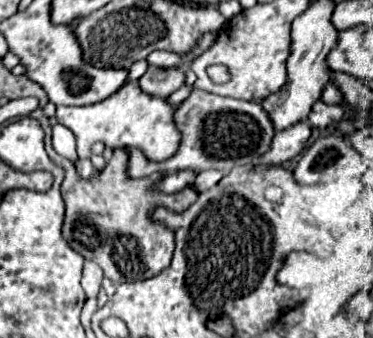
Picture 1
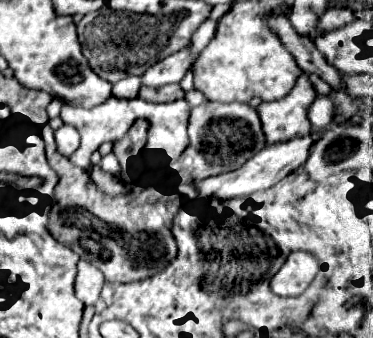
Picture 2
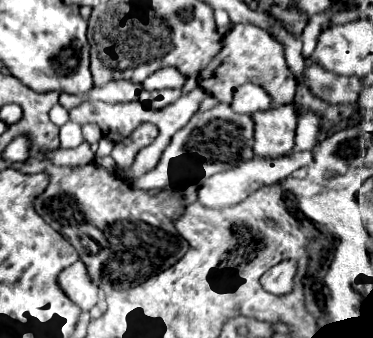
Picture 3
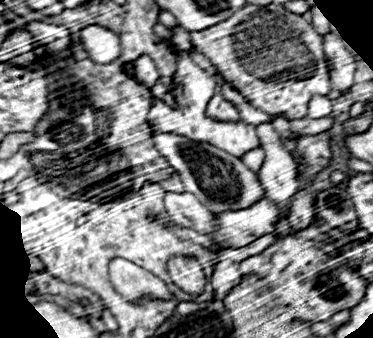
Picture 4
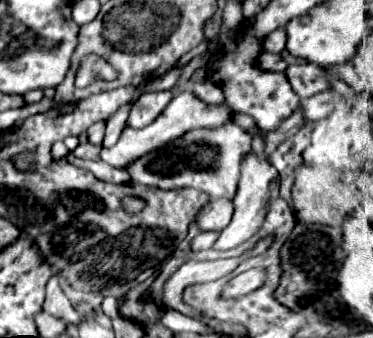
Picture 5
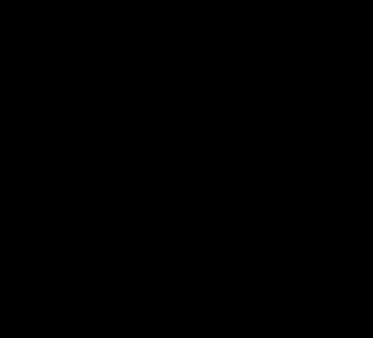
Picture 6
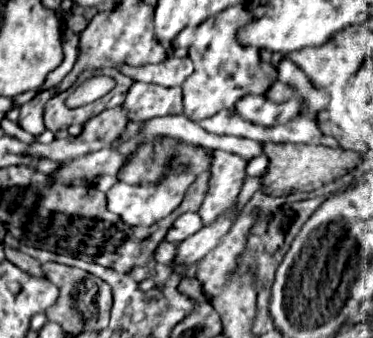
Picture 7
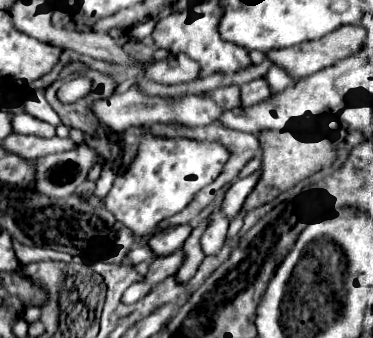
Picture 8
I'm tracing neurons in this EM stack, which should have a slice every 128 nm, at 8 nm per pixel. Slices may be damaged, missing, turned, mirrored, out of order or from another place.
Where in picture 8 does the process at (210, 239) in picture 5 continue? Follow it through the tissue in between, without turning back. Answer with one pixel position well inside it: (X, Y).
(139, 254)

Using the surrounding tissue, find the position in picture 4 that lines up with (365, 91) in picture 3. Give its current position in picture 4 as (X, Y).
(364, 250)

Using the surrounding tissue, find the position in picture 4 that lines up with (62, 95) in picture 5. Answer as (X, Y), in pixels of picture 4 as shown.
(176, 28)

